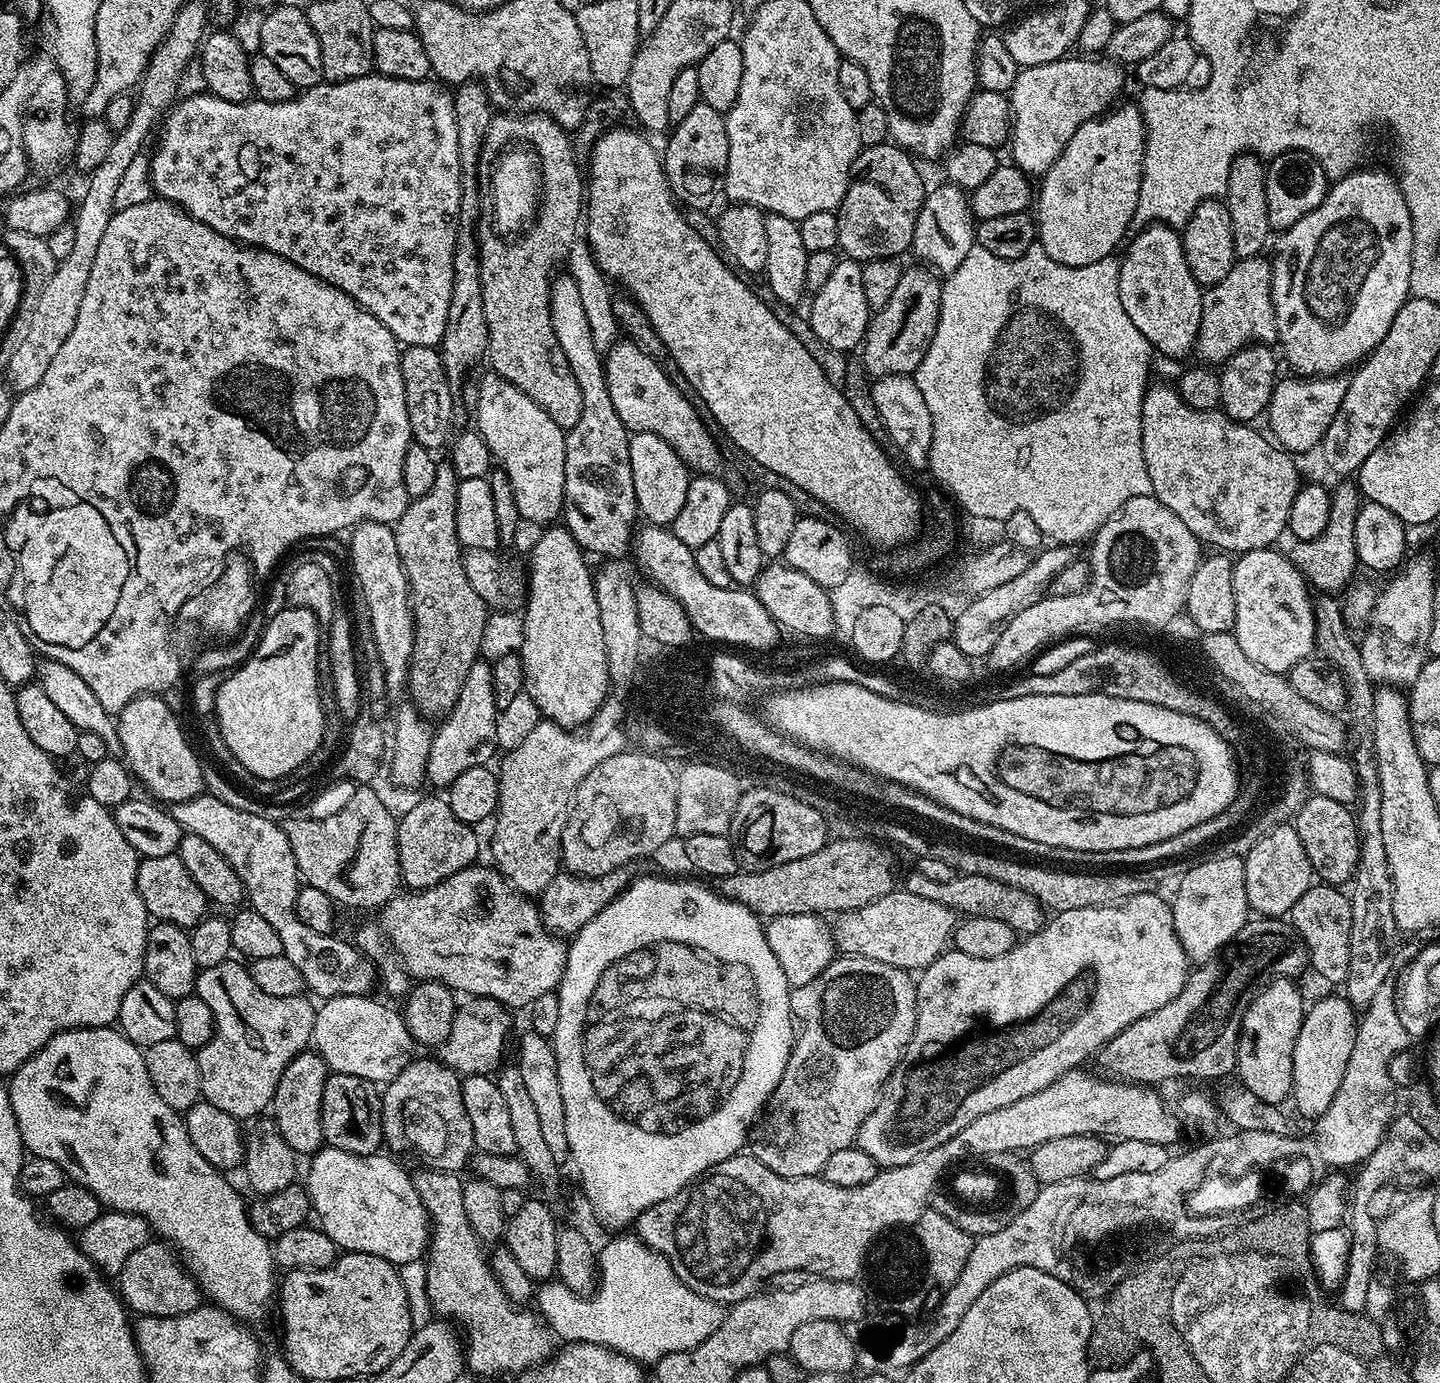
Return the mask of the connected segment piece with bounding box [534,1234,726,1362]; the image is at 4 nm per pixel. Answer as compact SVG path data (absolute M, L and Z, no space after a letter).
M616 1234L612 1241L598 1252L598 1287L590 1296L579 1297L563 1282L544 1282L535 1289L534 1304L545 1324L551 1331L563 1337L562 1340L574 1344L597 1344L629 1356L637 1362L655 1362L666 1354L690 1350L724 1321L725 1309L715 1300L699 1296L690 1286L686 1286L672 1269L672 1263L653 1248L647 1248L635 1235Z

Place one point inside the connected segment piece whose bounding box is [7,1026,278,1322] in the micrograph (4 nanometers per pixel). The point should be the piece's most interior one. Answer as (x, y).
(84, 1099)

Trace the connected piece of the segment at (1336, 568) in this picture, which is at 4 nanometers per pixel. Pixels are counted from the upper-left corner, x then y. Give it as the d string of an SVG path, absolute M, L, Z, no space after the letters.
M1340 482L1332 492L1330 522L1326 522L1326 530L1322 530L1318 538L1302 540L1291 545L1293 548L1292 552L1290 551L1290 559L1293 566L1317 593L1340 594L1353 583L1352 575L1355 574L1356 568L1358 569L1354 546L1354 522L1358 518L1361 503L1362 497L1357 485L1352 482Z

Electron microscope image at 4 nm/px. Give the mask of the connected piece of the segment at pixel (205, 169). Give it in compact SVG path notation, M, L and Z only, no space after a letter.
M369 74L341 84L315 84L286 102L262 102L255 98L246 102L226 102L211 94L192 94L178 104L163 117L158 128L160 141L150 152L147 179L152 182L152 188L156 191L153 193L159 199L177 204L198 218L198 222L206 222L206 226L218 230L218 234L226 238L254 248L265 248L267 252L294 262L294 266L306 270L306 274L314 274L314 278L342 290L358 302L358 306L374 314L374 318L378 318L378 322L382 322L382 326L386 326L386 330L390 330L401 345L431 348L439 345L446 330L446 314L450 314L450 290L454 286L454 242L460 215L458 125L454 119L452 92L443 83L432 78L403 80Z

